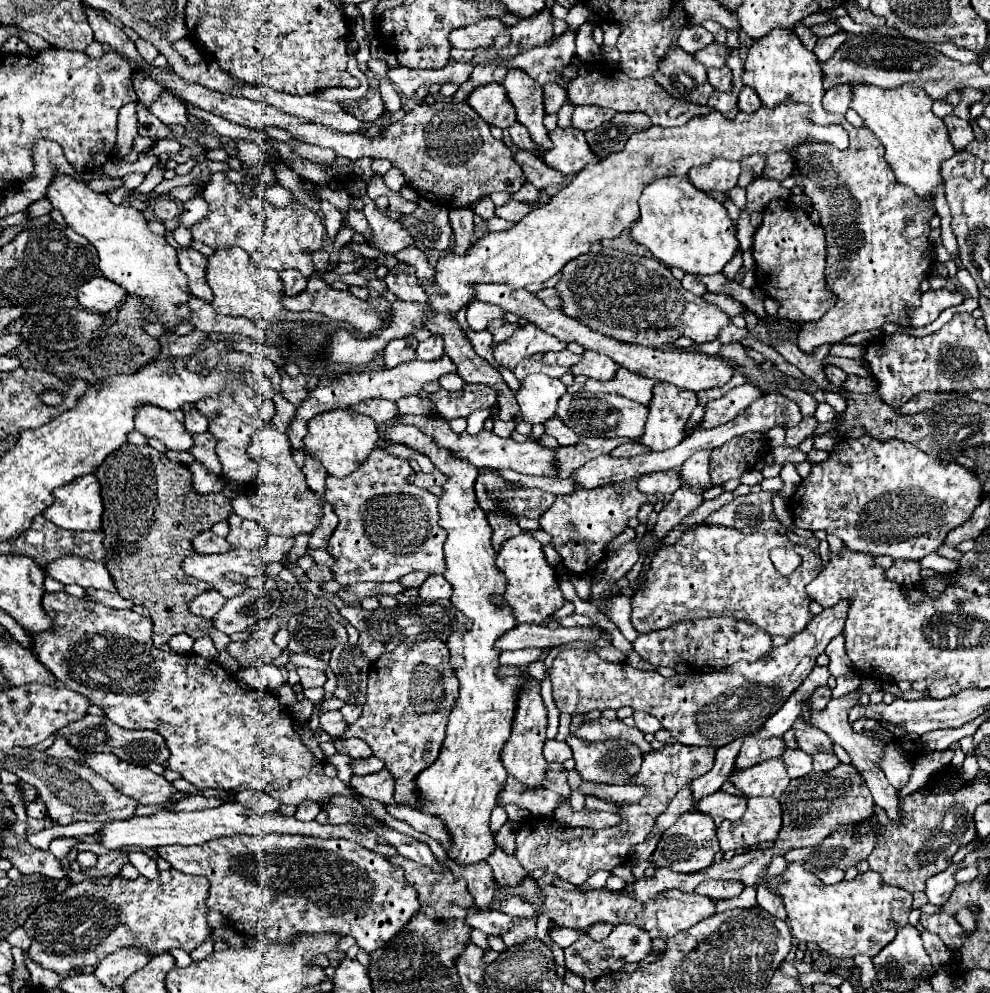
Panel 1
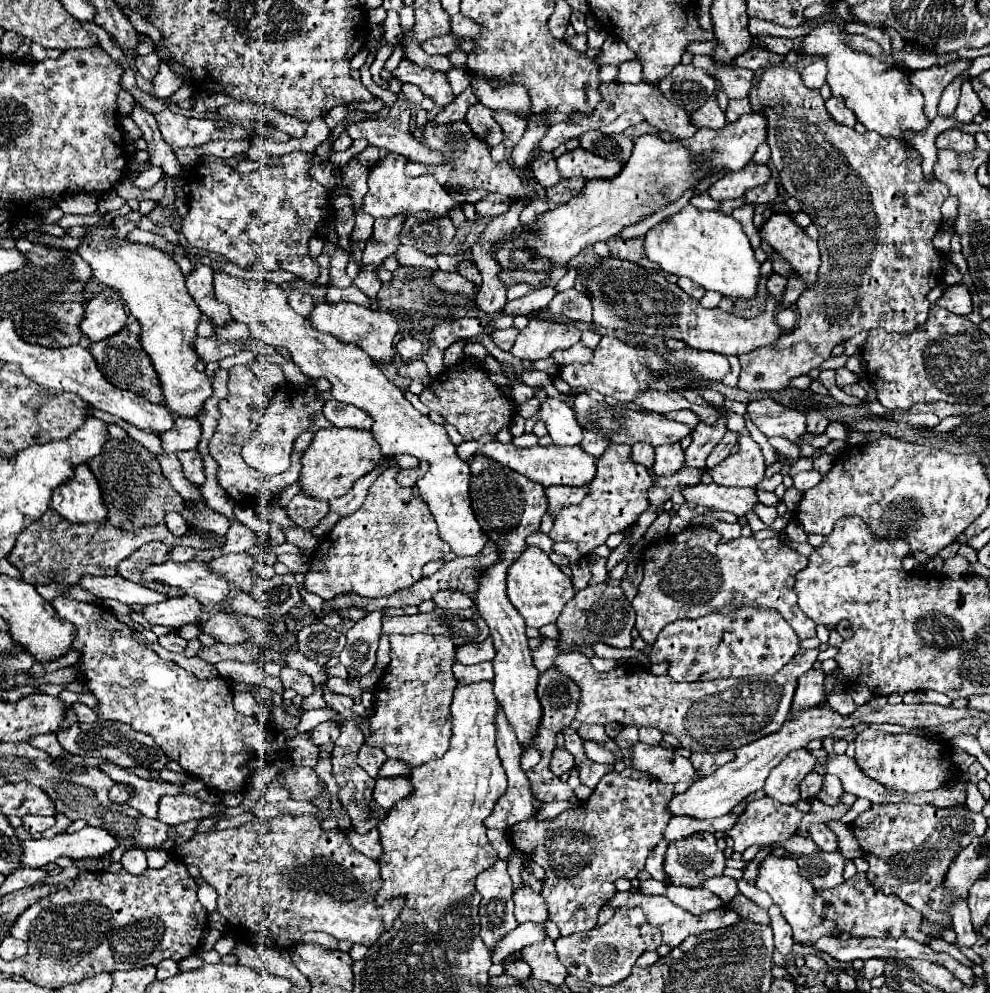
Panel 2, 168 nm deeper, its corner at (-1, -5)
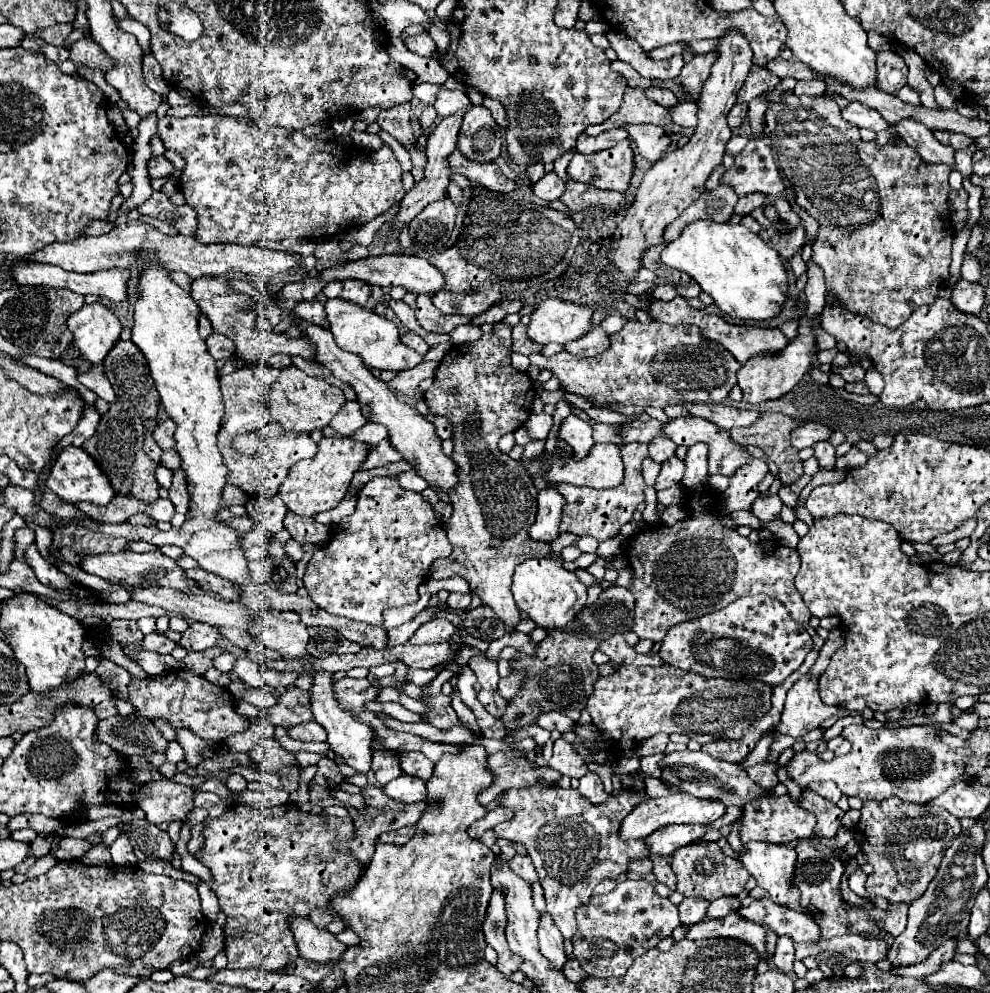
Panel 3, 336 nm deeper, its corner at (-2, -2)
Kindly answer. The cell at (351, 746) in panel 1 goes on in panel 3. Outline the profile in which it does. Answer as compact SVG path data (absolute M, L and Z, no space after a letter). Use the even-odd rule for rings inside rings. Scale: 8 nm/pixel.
M374 754L372 772L380 784L388 784L392 778L404 774L400 768L400 758L394 758L394 754Z

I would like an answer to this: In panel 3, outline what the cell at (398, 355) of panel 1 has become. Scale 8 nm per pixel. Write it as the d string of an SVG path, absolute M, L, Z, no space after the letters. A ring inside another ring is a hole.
M406 332L406 334L402 336L402 342L404 342L406 346L418 350L420 354L426 354L426 352L428 352L428 344L426 344L418 334L414 334L414 332Z

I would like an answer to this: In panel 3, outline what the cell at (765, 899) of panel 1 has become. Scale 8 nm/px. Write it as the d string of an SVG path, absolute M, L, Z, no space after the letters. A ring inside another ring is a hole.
M782 936L778 938L778 944L776 944L776 952L772 956L772 962L774 966L784 972L784 974L790 974L792 972L792 964L794 964L794 940Z

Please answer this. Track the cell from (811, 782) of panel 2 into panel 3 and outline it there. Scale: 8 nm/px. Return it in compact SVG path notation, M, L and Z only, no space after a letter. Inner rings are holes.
M814 782L814 784L810 784L810 790L814 790L816 794L832 800L834 804L836 804L836 802L840 800L840 796L842 796L842 792L834 786L834 782Z

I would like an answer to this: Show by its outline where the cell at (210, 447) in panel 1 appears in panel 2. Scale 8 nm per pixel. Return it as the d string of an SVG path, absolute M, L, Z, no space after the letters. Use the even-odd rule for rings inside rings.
M197 449L193 451L181 451L177 453L179 461L183 463L183 473L193 485L203 485L205 483L205 463L203 457Z

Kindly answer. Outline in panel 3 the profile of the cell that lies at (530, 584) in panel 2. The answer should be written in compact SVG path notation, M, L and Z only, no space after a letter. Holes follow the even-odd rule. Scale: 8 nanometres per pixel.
M532 558L522 562L512 576L512 594L520 612L536 622L542 628L562 628L572 622L586 604L586 586L576 578L574 572L562 568L558 560L550 558Z

